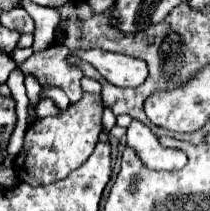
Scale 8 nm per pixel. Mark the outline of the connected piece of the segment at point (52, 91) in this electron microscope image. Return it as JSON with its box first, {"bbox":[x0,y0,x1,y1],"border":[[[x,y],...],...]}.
{"bbox":[42,86,70,110],"border":[[[45,86],[42,88],[42,95],[53,100],[61,110],[67,109],[70,105],[69,99],[60,88]]]}

